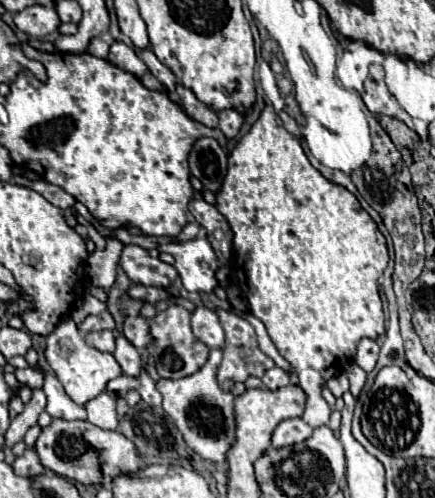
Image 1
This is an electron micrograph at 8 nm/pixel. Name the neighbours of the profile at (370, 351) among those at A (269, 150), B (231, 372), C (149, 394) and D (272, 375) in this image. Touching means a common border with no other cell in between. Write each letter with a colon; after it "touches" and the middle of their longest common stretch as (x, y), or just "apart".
A: touches (357, 344)
B: apart
C: apart
D: apart

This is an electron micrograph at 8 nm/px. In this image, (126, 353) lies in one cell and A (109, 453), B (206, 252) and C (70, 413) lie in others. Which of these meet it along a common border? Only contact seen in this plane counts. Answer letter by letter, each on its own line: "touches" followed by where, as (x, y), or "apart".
A: apart
B: apart
C: apart

